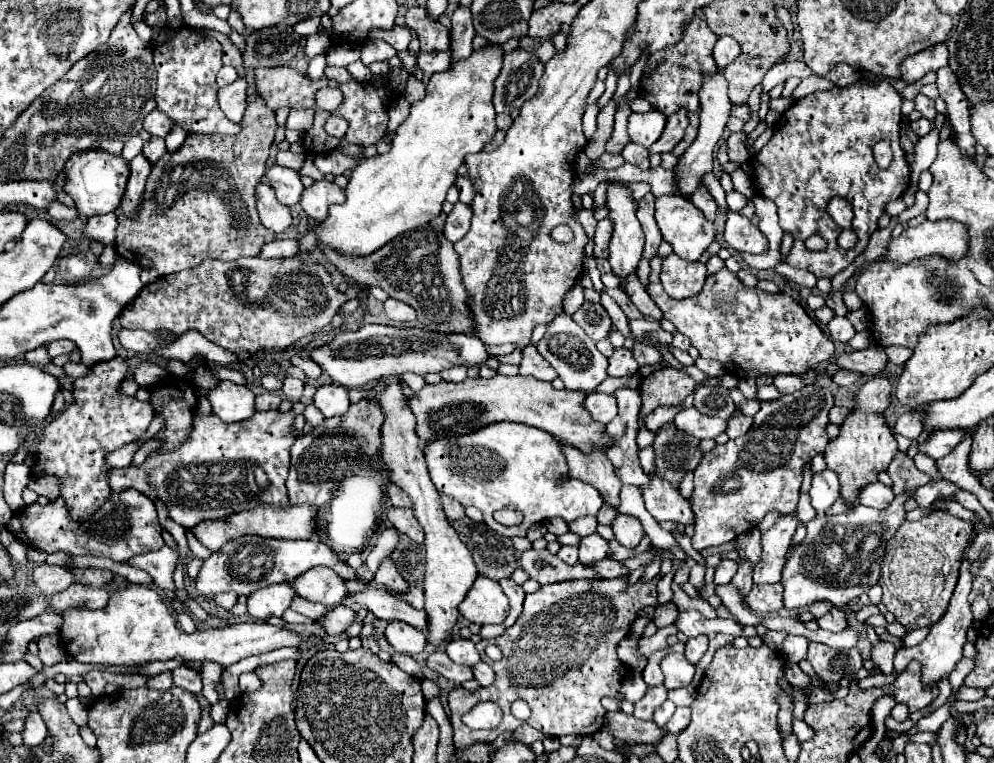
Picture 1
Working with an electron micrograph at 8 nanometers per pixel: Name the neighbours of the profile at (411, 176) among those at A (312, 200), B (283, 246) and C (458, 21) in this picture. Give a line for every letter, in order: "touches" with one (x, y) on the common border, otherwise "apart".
A: touches (331, 206)
B: touches (299, 246)
C: touches (463, 58)

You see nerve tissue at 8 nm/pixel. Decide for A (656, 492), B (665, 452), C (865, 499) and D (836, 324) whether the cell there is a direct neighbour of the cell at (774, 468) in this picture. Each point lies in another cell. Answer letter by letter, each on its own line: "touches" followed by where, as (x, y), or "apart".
A: touches (693, 513)
B: touches (699, 462)
C: apart
D: apart

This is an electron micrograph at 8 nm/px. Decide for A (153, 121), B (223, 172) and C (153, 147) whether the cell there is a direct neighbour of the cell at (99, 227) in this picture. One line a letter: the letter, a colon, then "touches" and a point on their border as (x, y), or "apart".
A: apart
B: touches (116, 227)
C: apart

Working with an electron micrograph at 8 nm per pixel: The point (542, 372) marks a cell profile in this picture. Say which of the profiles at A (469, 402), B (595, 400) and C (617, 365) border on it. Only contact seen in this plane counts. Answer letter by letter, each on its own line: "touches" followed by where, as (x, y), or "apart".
A: touches (534, 377)
B: apart
C: apart

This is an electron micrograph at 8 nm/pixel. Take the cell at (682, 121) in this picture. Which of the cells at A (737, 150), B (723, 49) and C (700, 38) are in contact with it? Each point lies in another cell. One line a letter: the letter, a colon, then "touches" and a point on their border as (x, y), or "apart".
A: apart
B: apart
C: touches (686, 127)

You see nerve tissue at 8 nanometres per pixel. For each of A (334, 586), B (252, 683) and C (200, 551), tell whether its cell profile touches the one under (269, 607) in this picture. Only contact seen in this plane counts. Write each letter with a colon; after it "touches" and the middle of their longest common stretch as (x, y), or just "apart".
A: touches (294, 589)
B: apart
C: apart

